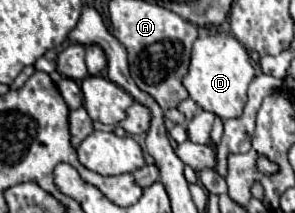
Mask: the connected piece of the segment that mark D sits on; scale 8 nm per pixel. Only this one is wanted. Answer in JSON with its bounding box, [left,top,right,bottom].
[184,34,254,120]

